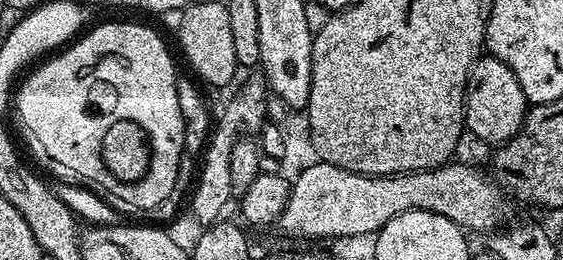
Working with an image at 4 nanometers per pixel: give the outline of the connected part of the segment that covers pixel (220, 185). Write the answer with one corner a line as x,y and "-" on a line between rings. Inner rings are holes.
255,74
252,80
241,84
234,89
236,92
232,94
227,109
220,116
217,116
217,123
210,133
206,149
201,157
201,167
197,173
193,191
189,196
189,208
191,204
196,218
203,226
216,223
226,213
223,211
226,210
227,203
230,200
232,203
229,158
233,158
233,146
237,146
237,142
241,139
254,137
269,120
267,115
267,101
269,99
267,81
263,79
262,75

